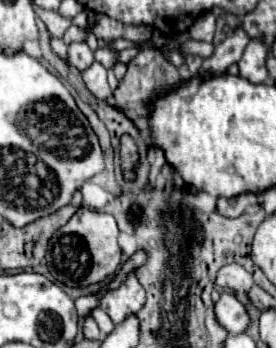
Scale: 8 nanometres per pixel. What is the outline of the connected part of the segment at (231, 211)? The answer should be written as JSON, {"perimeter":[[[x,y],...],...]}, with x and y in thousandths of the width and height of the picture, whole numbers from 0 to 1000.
{"perimeter":[[[888,557],[859,569],[793,569],[786,575],[786,609],[822,626],[873,621],[902,592],[938,586],[938,557]]]}

